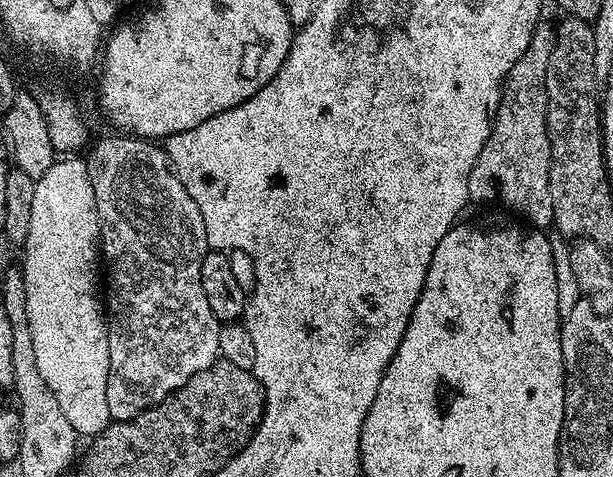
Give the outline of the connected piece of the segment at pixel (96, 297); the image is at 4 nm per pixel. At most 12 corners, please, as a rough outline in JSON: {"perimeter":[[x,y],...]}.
{"perimeter":[[89,163],[35,179],[20,271],[36,366],[79,437],[108,414]]}

